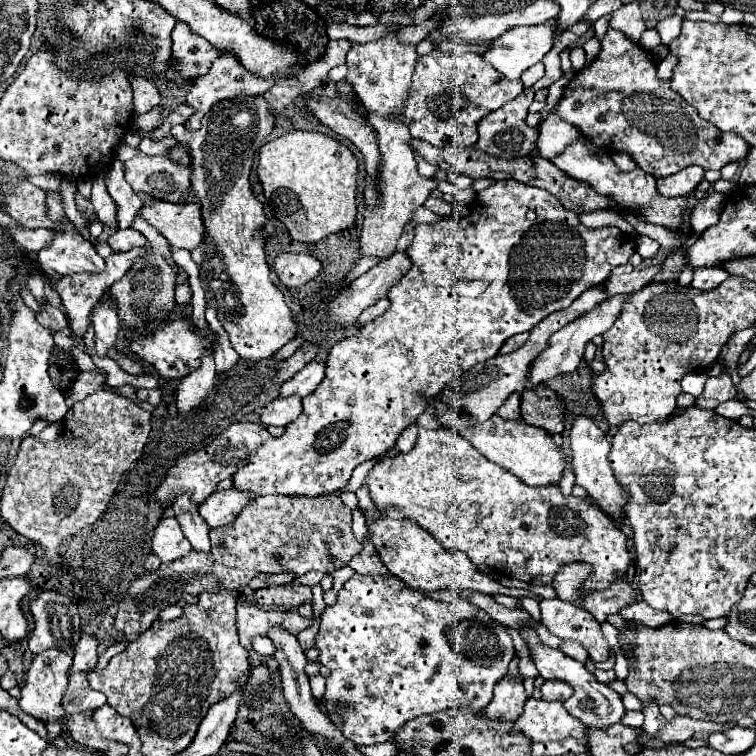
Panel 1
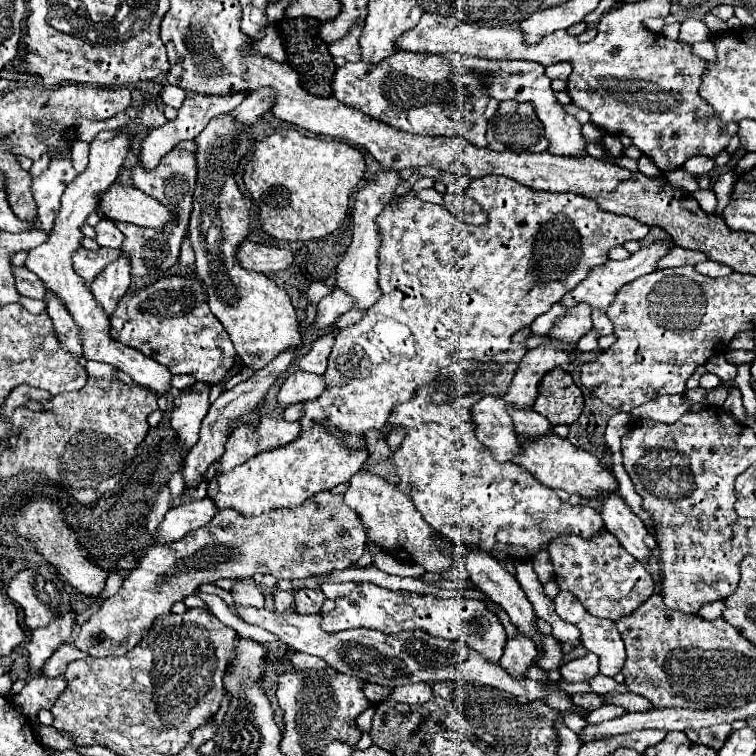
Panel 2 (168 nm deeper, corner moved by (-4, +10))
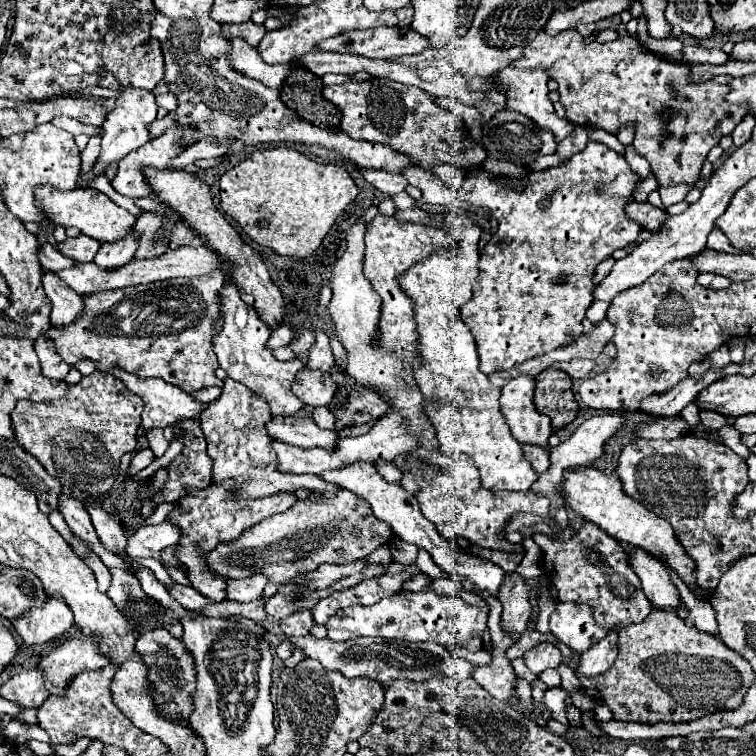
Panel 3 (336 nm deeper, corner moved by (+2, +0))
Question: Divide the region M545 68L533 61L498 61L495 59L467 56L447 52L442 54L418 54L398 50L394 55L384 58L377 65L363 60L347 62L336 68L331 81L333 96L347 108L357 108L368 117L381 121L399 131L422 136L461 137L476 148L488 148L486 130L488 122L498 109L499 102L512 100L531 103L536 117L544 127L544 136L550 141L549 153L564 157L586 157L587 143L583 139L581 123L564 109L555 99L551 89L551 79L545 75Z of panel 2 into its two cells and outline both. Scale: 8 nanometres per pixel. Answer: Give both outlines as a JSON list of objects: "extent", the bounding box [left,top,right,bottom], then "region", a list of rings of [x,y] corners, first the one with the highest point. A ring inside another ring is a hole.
[{"extent":[331,50,500,148],"region":[[[398,50],[394,55],[384,58],[377,65],[363,60],[347,62],[336,68],[331,81],[333,96],[347,108],[357,108],[368,117],[381,121],[399,131],[422,136],[461,137],[476,148],[488,148],[486,130],[488,122],[495,114],[500,101],[487,96],[484,88],[485,76],[477,72],[458,71],[440,54],[418,54]]]},{"extent":[440,52,587,157],"region":[[[447,52],[440,54],[444,62],[448,62],[453,69],[466,72],[477,72],[485,76],[484,88],[487,88],[487,96],[497,101],[520,101],[531,103],[535,108],[536,117],[544,127],[544,136],[550,141],[549,153],[564,157],[586,157],[587,143],[583,139],[581,123],[564,109],[564,105],[555,99],[555,93],[551,89],[551,79],[545,75],[545,68],[540,63],[533,61],[498,61],[495,59],[467,56]]]}]

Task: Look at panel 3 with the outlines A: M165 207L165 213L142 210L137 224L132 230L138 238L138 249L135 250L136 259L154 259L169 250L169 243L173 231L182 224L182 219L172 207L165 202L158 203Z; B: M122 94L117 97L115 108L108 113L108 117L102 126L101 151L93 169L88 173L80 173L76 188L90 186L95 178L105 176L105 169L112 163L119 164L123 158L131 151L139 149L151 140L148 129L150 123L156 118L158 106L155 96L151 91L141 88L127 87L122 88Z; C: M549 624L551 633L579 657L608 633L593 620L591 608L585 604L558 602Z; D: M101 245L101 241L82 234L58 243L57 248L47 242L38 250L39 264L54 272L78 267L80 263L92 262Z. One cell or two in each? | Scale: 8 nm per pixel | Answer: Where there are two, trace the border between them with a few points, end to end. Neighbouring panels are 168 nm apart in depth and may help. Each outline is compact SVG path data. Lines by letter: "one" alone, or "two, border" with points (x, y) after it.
A: one
B: one
C: one
D: two, border (57, 247), (62, 254), (80, 262)

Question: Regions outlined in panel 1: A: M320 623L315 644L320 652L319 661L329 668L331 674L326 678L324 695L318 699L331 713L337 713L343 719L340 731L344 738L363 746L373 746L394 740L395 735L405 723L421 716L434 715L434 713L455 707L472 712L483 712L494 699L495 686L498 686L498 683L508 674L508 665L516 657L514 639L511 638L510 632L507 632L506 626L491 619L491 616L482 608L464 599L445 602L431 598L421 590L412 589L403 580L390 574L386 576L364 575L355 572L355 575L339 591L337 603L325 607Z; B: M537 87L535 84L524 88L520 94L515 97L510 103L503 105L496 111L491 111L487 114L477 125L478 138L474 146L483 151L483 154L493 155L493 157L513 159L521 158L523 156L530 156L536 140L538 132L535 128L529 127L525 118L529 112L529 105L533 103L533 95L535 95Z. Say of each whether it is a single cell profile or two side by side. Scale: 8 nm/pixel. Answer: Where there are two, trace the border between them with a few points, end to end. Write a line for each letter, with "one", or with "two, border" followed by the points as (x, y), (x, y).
A: one
B: one

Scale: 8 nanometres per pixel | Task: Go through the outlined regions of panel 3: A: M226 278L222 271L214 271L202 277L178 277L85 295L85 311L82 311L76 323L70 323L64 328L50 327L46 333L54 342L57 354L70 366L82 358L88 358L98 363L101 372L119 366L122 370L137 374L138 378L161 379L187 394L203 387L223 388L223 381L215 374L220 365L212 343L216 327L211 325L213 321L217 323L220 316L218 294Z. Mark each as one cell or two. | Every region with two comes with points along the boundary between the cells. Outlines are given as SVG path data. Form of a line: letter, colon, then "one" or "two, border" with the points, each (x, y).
A: one

